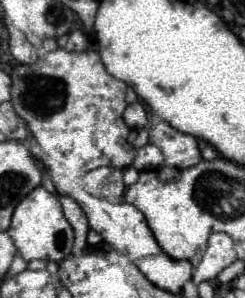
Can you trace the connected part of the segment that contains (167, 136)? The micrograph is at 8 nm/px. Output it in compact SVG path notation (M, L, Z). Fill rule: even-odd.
M162 120L152 126L150 142L162 150L164 162L168 166L184 170L184 168L196 166L202 160L198 150L198 140L190 134L182 134L174 130L170 124Z

